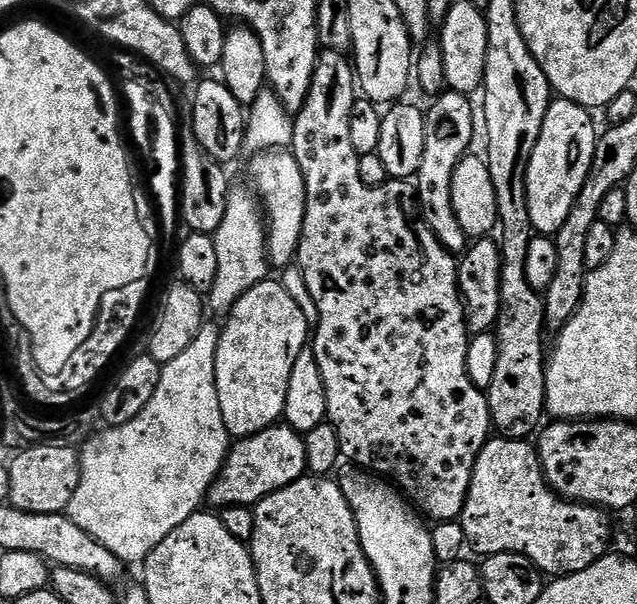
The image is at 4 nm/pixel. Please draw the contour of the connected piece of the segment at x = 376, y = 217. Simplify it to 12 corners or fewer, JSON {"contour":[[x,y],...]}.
{"contour":[[356,76],[293,116],[342,459],[461,516],[492,435],[458,259],[366,187]]}

